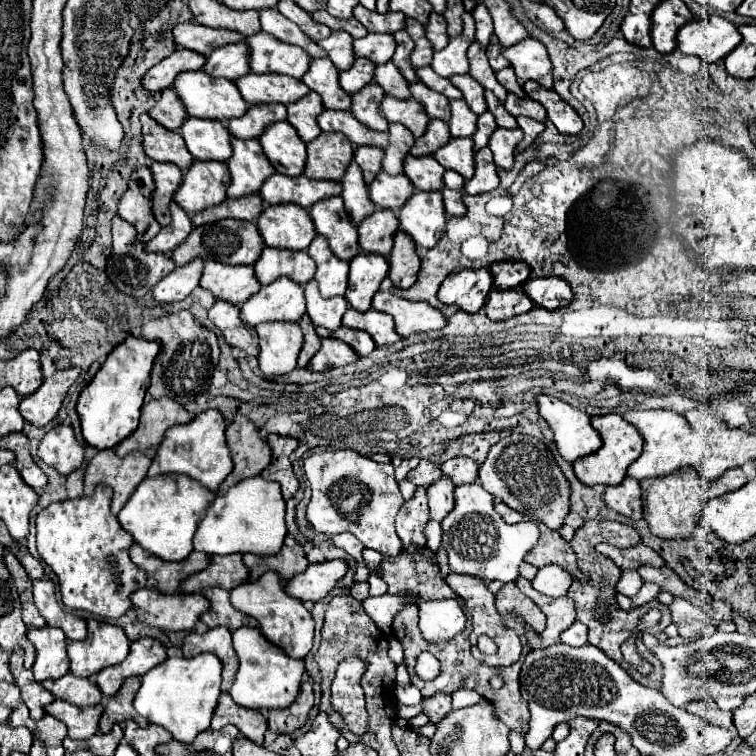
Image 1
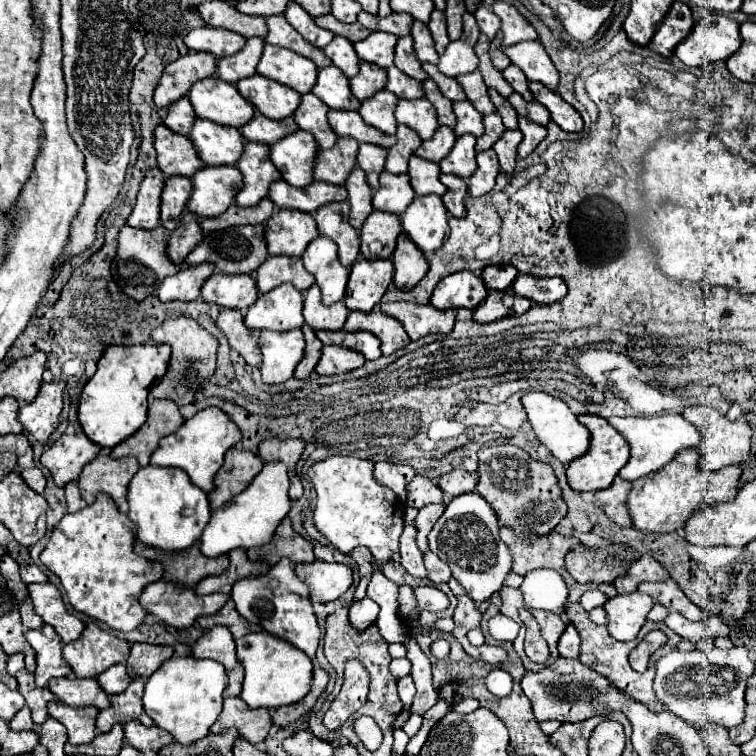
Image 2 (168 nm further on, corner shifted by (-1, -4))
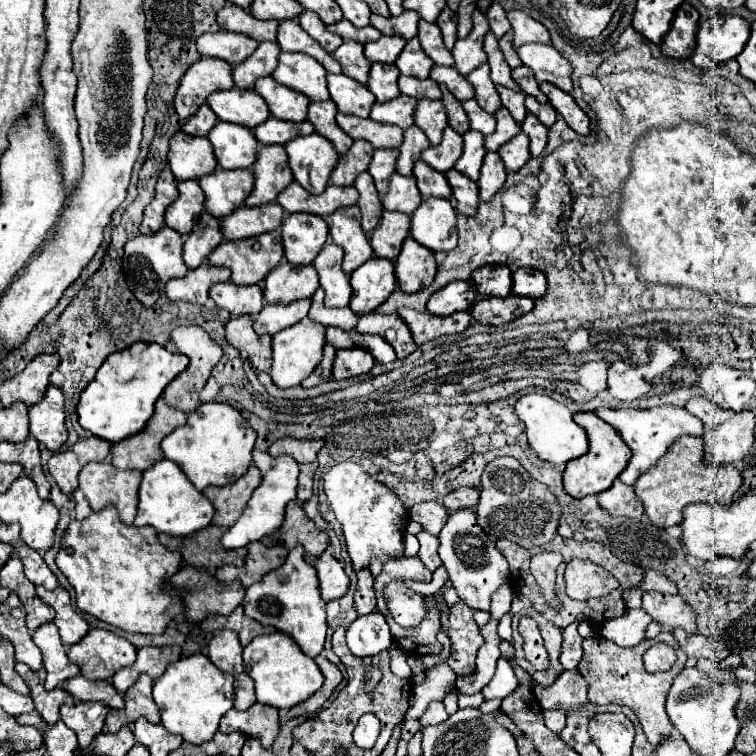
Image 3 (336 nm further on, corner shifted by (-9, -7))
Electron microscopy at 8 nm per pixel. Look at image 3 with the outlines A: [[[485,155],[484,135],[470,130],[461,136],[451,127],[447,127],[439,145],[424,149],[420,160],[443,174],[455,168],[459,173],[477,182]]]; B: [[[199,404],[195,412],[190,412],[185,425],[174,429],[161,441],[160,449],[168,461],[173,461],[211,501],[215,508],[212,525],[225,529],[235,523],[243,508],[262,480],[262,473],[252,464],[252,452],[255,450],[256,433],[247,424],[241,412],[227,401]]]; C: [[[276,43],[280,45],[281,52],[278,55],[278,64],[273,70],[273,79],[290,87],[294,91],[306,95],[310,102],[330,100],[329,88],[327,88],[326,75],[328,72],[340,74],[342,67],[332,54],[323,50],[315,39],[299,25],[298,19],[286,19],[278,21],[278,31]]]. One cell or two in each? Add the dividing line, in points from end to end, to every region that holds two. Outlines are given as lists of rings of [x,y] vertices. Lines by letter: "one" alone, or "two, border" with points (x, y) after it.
A: two, border (462, 136), (461, 153), (456, 158), (454, 167)
B: two, border (251, 463), (233, 481), (224, 485), (208, 485), (202, 491)
C: two, border (281, 51), (304, 52), (312, 56), (327, 72)

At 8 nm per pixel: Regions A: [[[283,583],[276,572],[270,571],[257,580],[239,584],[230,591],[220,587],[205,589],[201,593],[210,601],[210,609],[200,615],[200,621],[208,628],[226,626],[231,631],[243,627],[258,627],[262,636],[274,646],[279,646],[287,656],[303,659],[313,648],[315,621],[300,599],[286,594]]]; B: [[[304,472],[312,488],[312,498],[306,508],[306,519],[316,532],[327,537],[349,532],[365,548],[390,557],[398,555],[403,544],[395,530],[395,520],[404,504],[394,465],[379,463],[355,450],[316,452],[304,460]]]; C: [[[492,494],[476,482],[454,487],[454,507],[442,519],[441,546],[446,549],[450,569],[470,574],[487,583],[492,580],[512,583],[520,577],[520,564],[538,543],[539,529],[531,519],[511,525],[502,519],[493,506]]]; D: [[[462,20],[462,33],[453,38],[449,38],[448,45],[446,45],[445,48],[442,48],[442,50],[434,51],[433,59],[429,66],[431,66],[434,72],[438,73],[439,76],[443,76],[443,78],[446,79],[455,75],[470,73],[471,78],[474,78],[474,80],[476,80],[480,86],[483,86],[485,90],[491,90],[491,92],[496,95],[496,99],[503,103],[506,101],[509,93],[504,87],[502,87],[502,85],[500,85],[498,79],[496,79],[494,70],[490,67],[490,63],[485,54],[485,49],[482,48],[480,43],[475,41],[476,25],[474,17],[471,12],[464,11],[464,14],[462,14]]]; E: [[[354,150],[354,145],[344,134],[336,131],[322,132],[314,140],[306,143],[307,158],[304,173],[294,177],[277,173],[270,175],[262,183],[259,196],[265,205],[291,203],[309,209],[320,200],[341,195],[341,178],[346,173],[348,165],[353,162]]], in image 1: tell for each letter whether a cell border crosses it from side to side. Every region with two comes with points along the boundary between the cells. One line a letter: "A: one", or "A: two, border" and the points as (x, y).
A: two, border (229, 591), (229, 602), (236, 609), (253, 617), (257, 621), (257, 626)
B: one
C: one
D: two, border (474, 40), (466, 51), (469, 72)
E: two, border (304, 173), (307, 177), (313, 179), (340, 181)

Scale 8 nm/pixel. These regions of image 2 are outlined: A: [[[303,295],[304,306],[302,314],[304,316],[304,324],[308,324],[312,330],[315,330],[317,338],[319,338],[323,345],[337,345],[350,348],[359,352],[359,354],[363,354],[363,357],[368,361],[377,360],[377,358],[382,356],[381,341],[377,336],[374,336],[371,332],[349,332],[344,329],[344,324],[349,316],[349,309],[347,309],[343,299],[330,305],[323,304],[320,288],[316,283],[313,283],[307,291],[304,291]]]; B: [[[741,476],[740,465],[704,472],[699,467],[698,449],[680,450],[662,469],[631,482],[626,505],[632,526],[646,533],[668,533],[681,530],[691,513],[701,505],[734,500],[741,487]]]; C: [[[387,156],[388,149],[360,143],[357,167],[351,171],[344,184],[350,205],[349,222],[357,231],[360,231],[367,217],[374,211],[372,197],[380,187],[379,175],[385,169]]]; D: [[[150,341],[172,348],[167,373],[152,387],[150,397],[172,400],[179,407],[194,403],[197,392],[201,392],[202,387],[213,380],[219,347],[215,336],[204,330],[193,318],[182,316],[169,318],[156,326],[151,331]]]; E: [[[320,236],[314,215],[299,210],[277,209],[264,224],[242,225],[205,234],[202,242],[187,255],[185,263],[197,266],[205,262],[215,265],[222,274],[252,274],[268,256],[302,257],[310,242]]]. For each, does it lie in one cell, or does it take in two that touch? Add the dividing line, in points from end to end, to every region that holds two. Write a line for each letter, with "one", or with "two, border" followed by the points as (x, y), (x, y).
A: two, border (343, 329), (319, 329), (315, 332)
B: one
C: two, border (357, 165), (365, 178), (373, 191)
D: one
E: two, border (264, 224), (266, 240), (268, 255)

